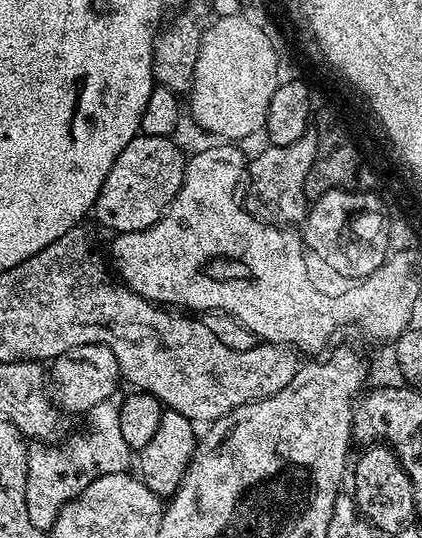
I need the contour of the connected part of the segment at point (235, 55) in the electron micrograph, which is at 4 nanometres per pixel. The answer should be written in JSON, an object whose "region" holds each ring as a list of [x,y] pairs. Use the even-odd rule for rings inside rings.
{"region":[[[226,20],[216,25],[212,32],[205,33],[202,39],[202,47],[198,51],[198,63],[194,67],[194,75],[192,76],[192,92],[190,100],[192,100],[192,117],[205,129],[208,133],[213,133],[213,138],[227,139],[232,143],[243,142],[243,137],[252,137],[257,132],[258,134],[263,130],[266,123],[266,111],[270,111],[270,99],[274,99],[274,91],[276,90],[278,82],[281,80],[280,61],[276,58],[276,49],[272,46],[272,41],[268,38],[268,33],[263,29],[263,24],[250,25],[242,20]]]}

